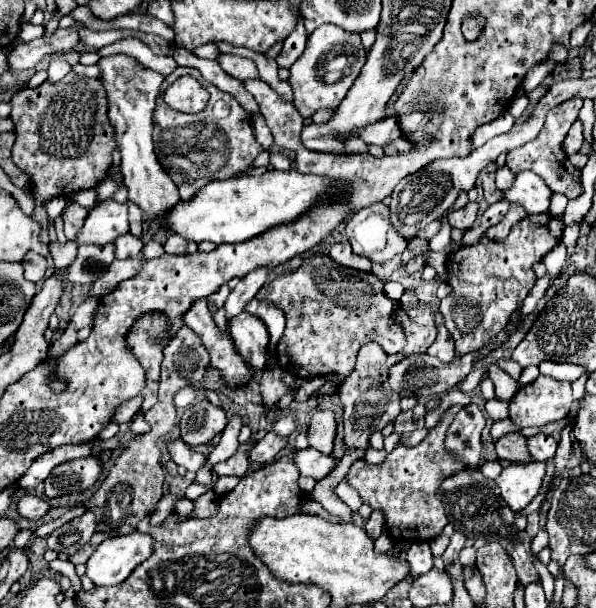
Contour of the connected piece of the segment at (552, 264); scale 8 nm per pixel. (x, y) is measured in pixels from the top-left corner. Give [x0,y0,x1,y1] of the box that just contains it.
[544,243,566,283]

